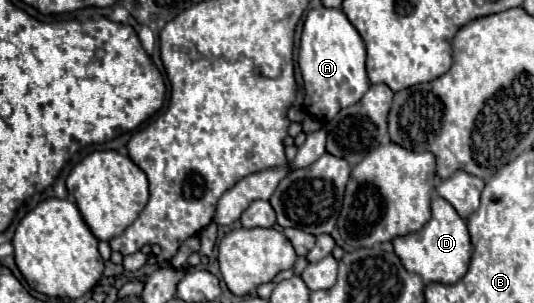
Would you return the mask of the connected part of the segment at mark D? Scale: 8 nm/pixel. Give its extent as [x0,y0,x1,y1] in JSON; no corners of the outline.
[392,196,472,284]

